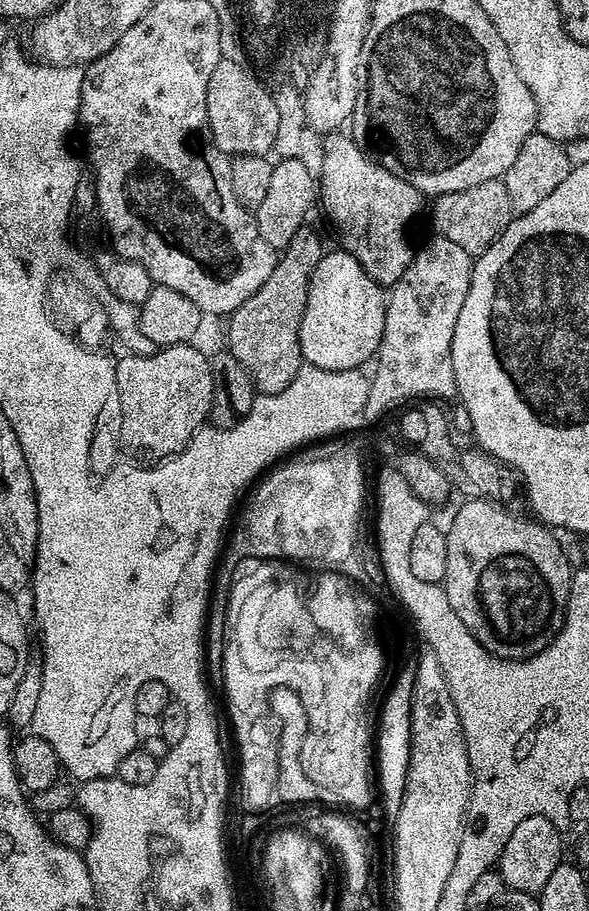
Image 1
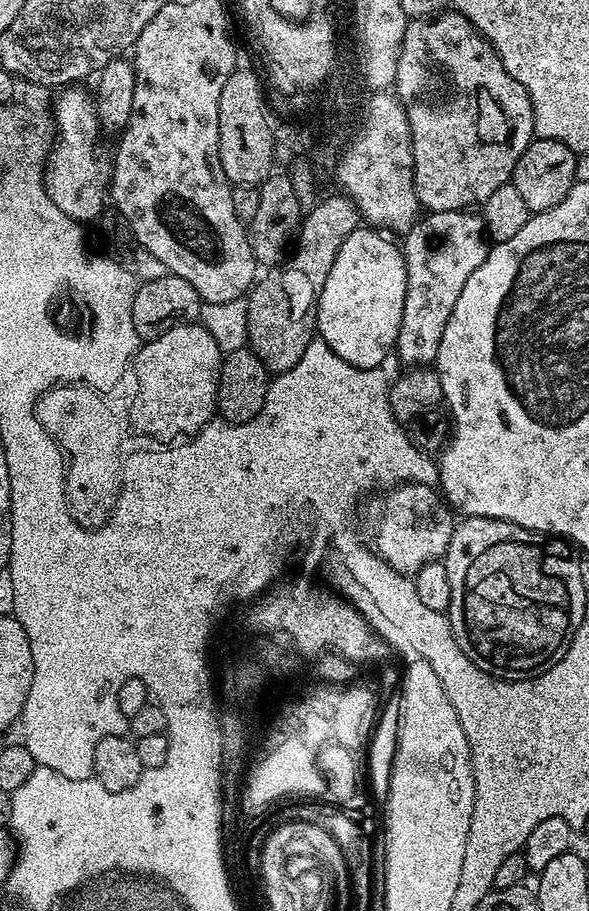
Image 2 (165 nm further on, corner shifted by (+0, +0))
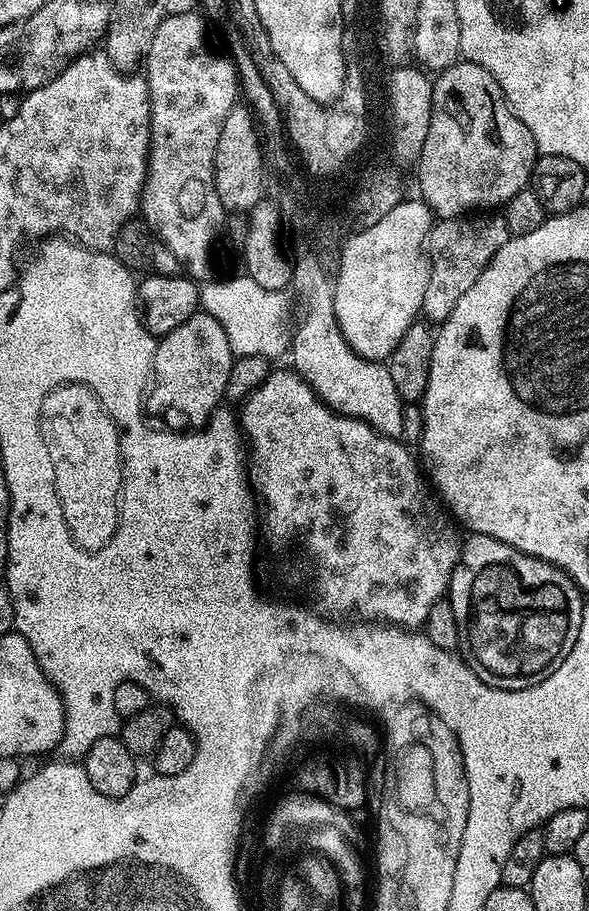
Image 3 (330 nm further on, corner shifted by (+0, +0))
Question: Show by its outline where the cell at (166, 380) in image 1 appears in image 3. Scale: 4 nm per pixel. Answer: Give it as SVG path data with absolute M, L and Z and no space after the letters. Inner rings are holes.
M197 310L193 316L186 318L186 322L182 322L182 326L159 337L155 358L160 372L160 381L156 389L158 410L166 410L168 420L173 420L173 423L189 424L196 430L202 428L212 416L212 411L221 407L225 399L234 359L232 347L226 338L226 330L222 330L218 318L203 310Z

